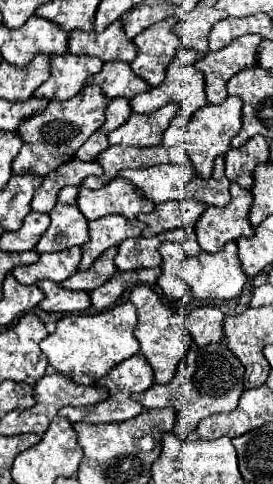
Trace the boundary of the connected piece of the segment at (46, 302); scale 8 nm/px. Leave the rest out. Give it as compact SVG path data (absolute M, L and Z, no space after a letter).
M42 280L38 286L46 294L46 298L40 302L40 308L48 312L82 312L90 306L88 292L66 290L52 280Z

